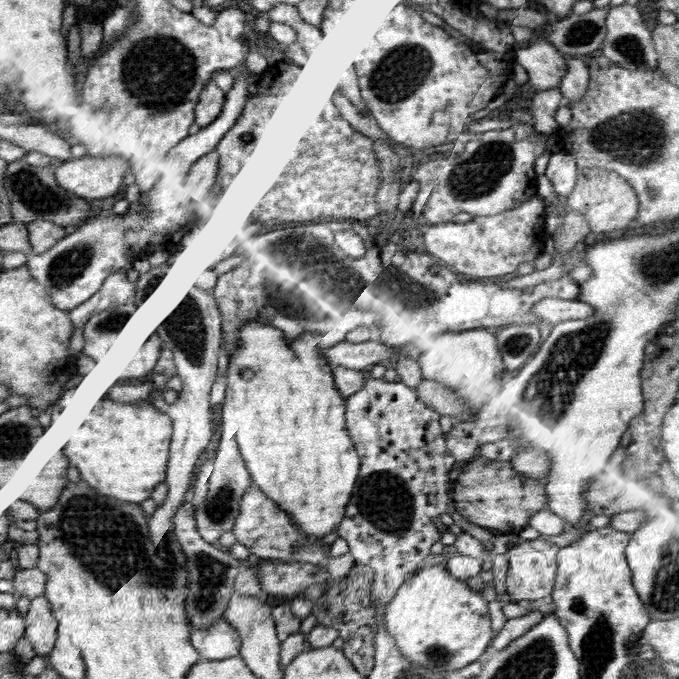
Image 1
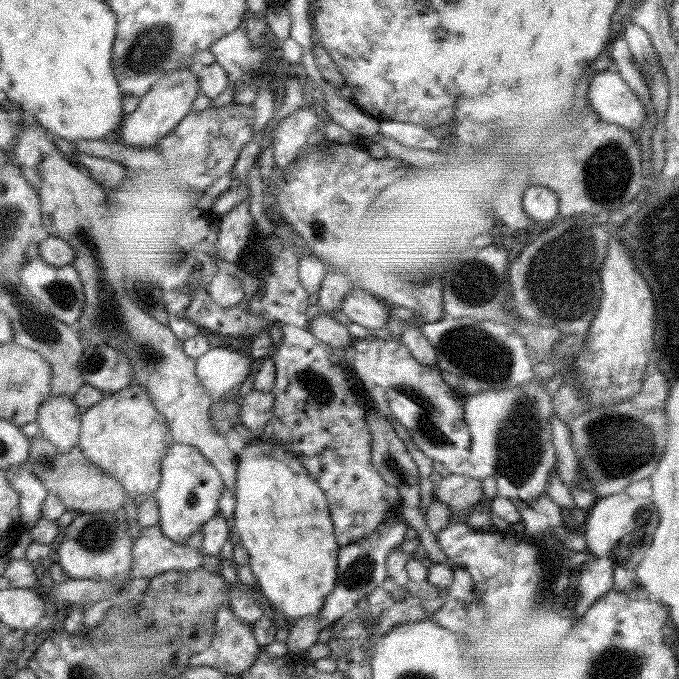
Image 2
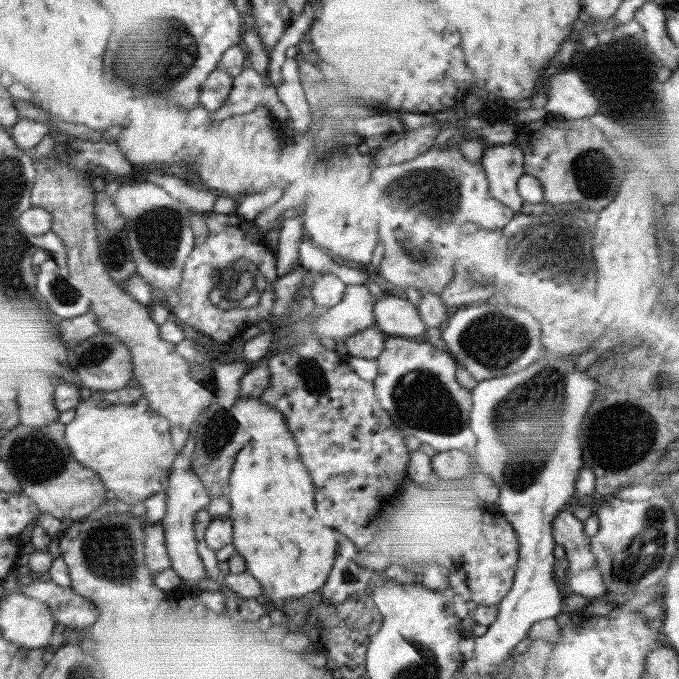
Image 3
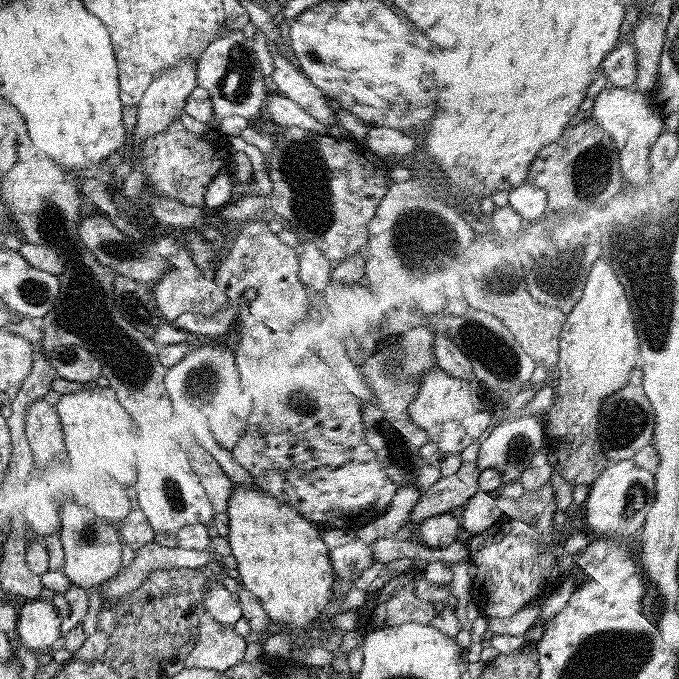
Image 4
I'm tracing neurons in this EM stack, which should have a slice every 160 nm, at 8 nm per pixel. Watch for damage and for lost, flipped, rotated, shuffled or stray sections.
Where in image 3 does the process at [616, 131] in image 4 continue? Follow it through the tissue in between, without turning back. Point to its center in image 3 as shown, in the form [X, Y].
[568, 97]

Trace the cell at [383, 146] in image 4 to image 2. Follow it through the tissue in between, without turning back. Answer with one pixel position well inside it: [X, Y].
[412, 136]

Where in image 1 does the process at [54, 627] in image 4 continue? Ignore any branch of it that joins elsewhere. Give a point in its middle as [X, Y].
[0, 631]

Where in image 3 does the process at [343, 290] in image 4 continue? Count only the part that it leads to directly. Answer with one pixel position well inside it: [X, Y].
[396, 317]

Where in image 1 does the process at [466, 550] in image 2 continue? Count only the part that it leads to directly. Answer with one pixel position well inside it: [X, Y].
[533, 563]

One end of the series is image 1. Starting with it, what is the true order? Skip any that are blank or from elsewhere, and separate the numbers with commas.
1, 3, 2, 4

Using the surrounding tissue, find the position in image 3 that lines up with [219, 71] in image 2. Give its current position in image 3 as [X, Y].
[219, 83]

